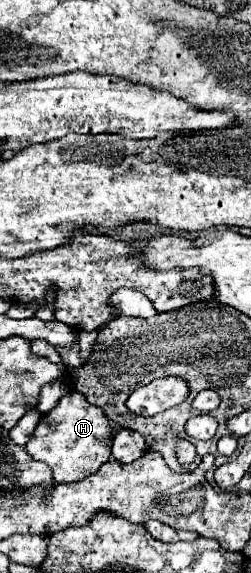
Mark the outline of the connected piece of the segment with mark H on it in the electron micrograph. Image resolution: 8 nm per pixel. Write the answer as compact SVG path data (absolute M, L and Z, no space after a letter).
M71 391L69 395L61 397L49 413L43 415L27 441L25 451L33 459L49 465L55 483L73 483L87 475L93 475L103 463L109 461L111 441L113 437L109 433L105 413L99 407L87 403L83 393Z

